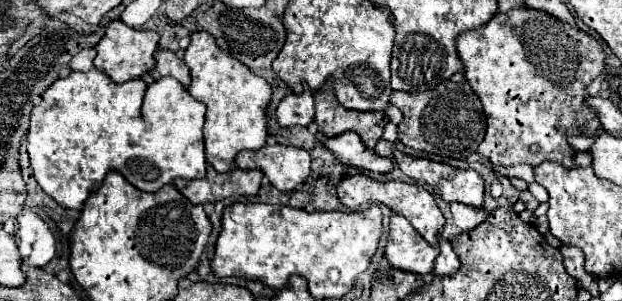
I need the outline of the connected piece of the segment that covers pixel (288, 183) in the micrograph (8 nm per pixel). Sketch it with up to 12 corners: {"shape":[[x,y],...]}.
{"shape":[[291,145],[241,151],[239,169],[261,169],[279,191],[311,173],[309,153]]}

